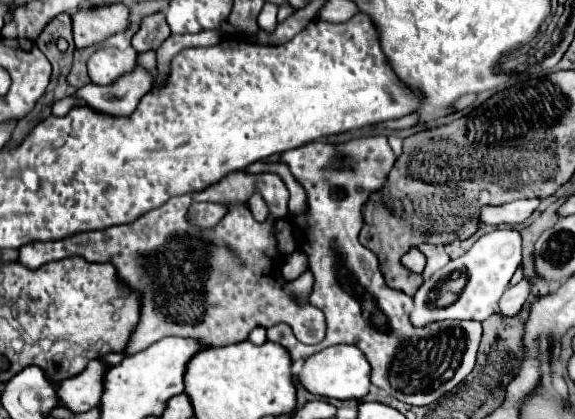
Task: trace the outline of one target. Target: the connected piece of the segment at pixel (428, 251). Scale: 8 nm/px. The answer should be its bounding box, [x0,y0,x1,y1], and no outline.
[418,245,450,279]

